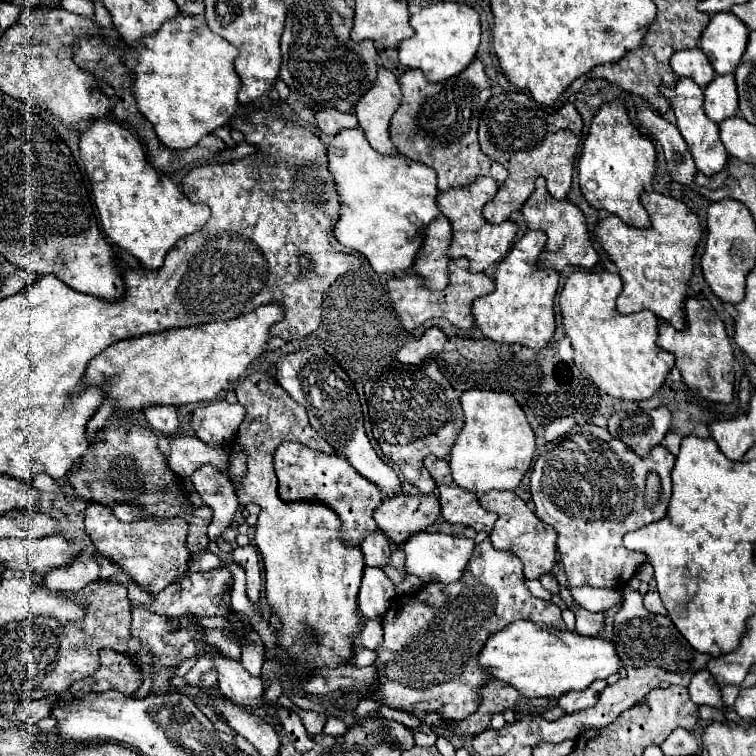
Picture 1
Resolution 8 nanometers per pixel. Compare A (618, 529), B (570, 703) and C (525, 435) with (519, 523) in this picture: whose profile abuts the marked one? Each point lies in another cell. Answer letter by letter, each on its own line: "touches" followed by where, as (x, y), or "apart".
A: touches (553, 529)
B: apart
C: touches (495, 489)

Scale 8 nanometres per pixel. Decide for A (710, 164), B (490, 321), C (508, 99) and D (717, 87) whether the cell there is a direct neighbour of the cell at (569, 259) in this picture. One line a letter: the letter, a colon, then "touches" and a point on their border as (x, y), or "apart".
A: apart
B: touches (545, 240)
C: touches (547, 191)
D: apart

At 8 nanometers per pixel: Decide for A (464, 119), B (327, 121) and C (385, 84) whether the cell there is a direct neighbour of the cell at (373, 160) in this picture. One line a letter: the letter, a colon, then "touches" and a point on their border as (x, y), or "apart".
A: touches (425, 165)
B: touches (342, 129)
C: touches (371, 145)

